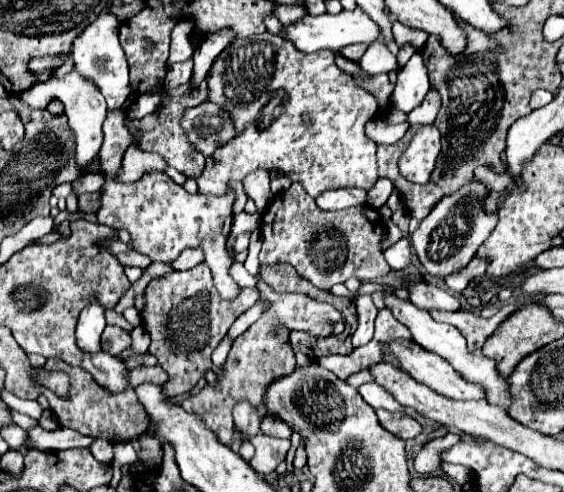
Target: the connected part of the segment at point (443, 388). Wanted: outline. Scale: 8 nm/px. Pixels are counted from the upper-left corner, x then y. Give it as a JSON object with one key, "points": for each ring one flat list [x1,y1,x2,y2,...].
{"points":[[398,339,390,341,388,353,400,361,400,367,408,371,416,381,424,383,432,391,450,399,482,399,484,391,480,385,464,381,446,359,426,351,416,341]]}

